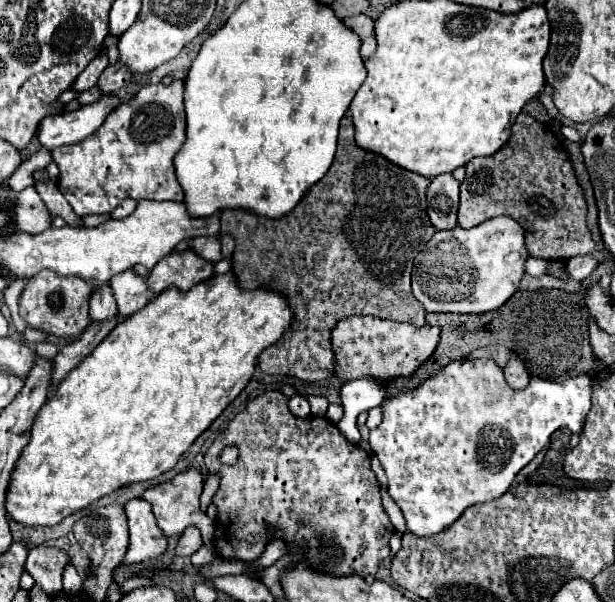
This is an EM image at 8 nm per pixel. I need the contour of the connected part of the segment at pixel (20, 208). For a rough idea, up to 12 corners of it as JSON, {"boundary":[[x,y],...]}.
{"boundary":[[34,187],[18,197],[16,227],[38,235],[50,211]]}

